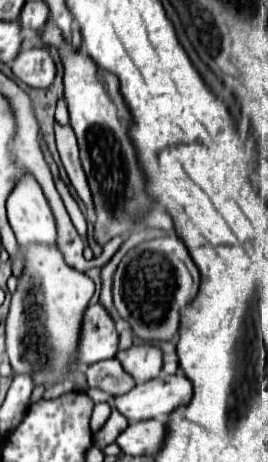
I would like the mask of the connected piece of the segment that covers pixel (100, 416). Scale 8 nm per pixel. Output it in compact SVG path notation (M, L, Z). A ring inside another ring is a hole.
M106 402L96 404L94 412L92 412L92 420L90 420L92 432L98 432L104 426L104 422L108 420L108 416L110 416L110 404L106 404Z

